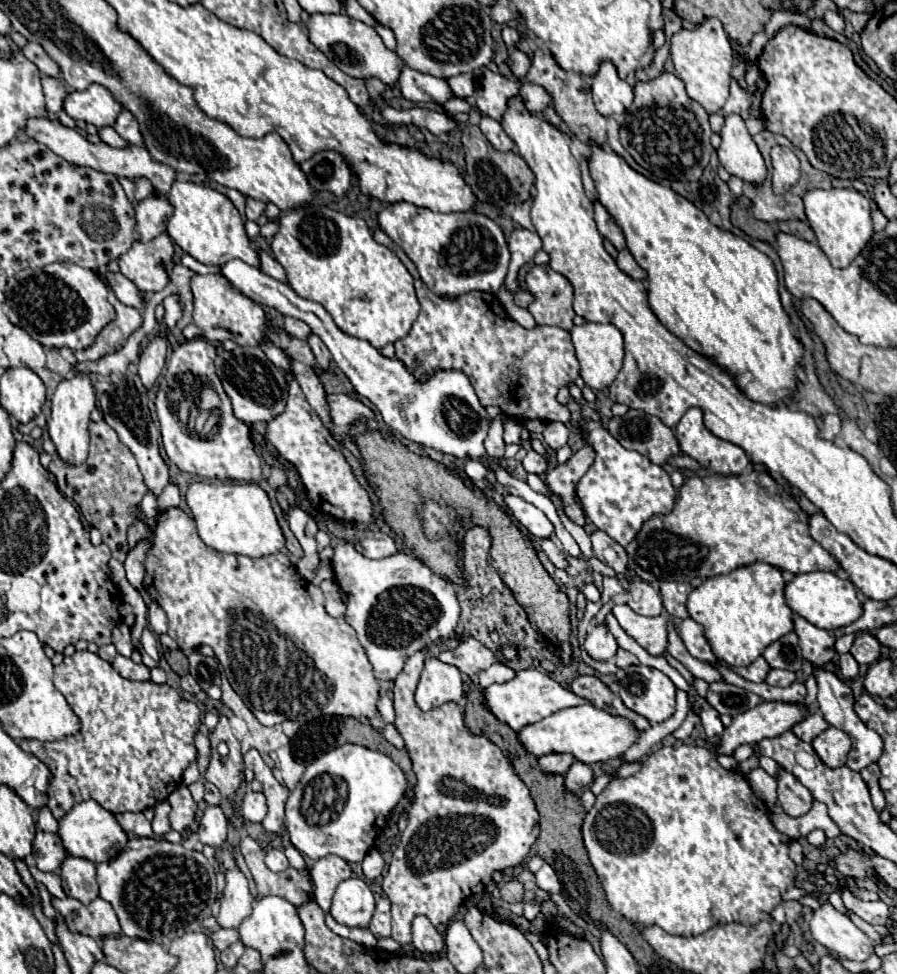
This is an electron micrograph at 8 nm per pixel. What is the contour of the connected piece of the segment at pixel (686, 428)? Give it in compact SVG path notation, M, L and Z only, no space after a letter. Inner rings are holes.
M690 408L678 422L676 438L680 442L680 450L696 460L702 470L710 470L720 476L736 476L750 462L740 446L730 444L706 430L698 408Z

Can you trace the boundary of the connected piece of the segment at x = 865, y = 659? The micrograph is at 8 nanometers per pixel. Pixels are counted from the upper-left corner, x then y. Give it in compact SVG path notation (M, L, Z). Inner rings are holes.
M858 632L850 654L856 658L858 664L872 664L880 658L880 642L868 632Z

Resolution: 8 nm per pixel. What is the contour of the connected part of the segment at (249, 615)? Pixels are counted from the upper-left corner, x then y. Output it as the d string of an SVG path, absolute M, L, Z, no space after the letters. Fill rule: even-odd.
M180 508L158 516L152 548L146 558L144 588L168 614L168 634L184 650L208 644L226 670L226 678L244 698L244 704L264 726L286 720L314 720L316 716L374 718L380 698L380 684L368 662L356 632L344 618L334 618L324 610L324 596L318 586L304 580L288 556L270 554L248 558L218 552L202 542L196 524Z

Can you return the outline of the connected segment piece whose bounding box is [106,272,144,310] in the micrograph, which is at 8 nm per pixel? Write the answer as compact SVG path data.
M106 272L106 280L108 280L110 288L114 290L116 298L118 298L122 304L126 304L126 306L136 306L136 308L142 310L144 300L140 298L140 292L138 292L138 288L134 286L134 282L130 282L130 280L128 280L126 276L122 276L120 272L116 272L116 274Z

